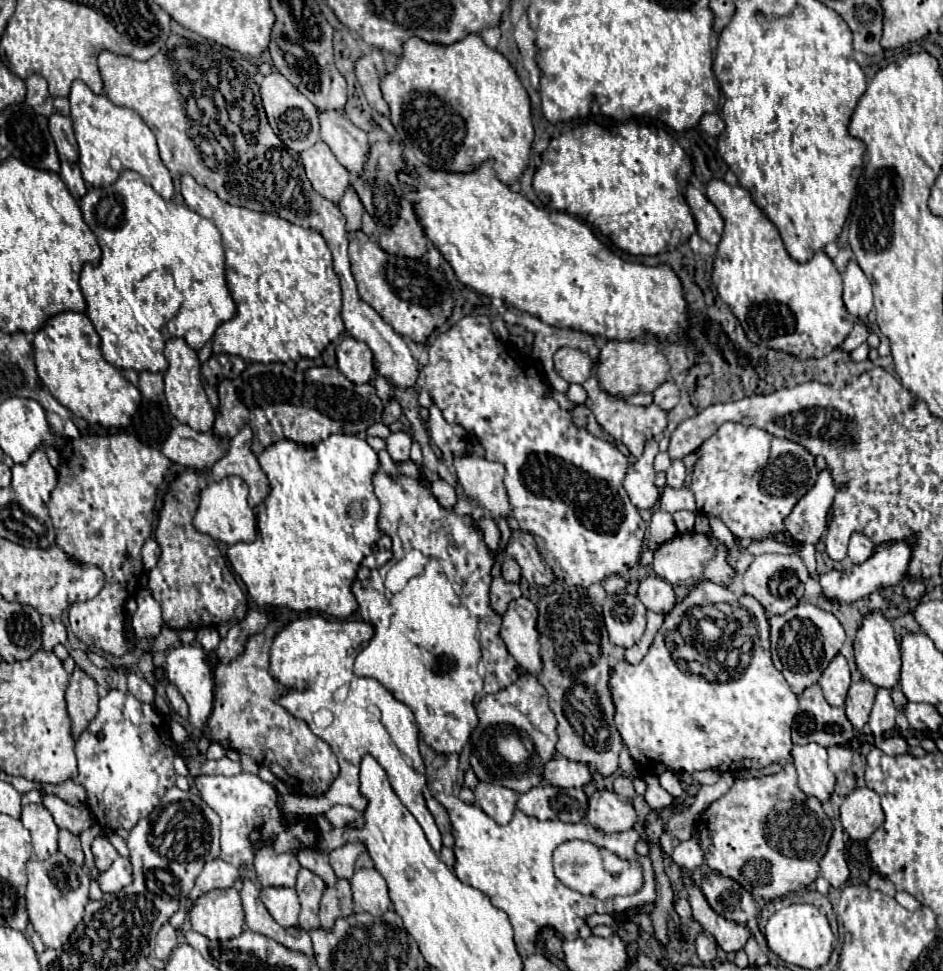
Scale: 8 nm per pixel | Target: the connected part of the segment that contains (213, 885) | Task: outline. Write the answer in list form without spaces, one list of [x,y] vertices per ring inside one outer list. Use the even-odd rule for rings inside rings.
[[[213,859],[209,863],[205,863],[203,871],[199,873],[195,887],[191,891],[191,899],[195,901],[199,895],[203,895],[205,891],[211,889],[227,889],[233,887],[233,883],[239,879],[239,869],[225,863],[223,859]]]

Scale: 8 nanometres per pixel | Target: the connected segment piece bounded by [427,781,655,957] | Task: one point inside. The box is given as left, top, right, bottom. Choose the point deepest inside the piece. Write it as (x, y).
(511, 864)

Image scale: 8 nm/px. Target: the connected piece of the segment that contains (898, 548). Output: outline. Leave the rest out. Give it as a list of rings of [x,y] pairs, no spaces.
[[[893,543],[893,545],[881,545],[881,547],[875,547],[875,553],[871,555],[871,559],[867,559],[863,565],[853,565],[849,569],[833,569],[825,575],[819,575],[816,571],[816,560],[813,558],[816,554],[815,546],[812,544],[803,544],[801,551],[798,552],[799,556],[803,559],[809,574],[813,577],[817,577],[821,589],[823,589],[823,595],[825,599],[829,601],[835,601],[839,605],[851,605],[855,603],[857,599],[865,597],[865,595],[871,595],[873,591],[879,591],[881,587],[891,587],[891,585],[897,585],[903,577],[905,577],[905,571],[907,571],[907,563],[909,563],[909,557],[911,557],[911,547],[905,545],[905,543]]]

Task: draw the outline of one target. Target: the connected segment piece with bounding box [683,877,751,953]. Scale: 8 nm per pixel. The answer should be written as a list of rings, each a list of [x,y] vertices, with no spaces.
[[[687,877],[683,879],[687,891],[689,891],[689,903],[691,903],[691,909],[693,909],[693,917],[701,923],[701,927],[711,933],[717,941],[717,945],[725,951],[725,953],[737,953],[745,947],[745,943],[749,941],[751,933],[747,927],[743,925],[737,925],[733,921],[727,921],[723,919],[721,915],[717,915],[707,899],[703,897],[701,889],[695,887]]]

